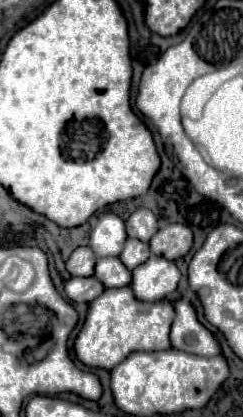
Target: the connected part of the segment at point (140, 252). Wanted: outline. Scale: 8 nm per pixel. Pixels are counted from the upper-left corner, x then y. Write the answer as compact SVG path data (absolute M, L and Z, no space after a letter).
M127 239L125 249L123 249L123 253L119 255L121 263L123 263L129 271L133 271L137 265L145 263L149 257L151 257L149 245L147 245L147 243L141 243L139 239Z

